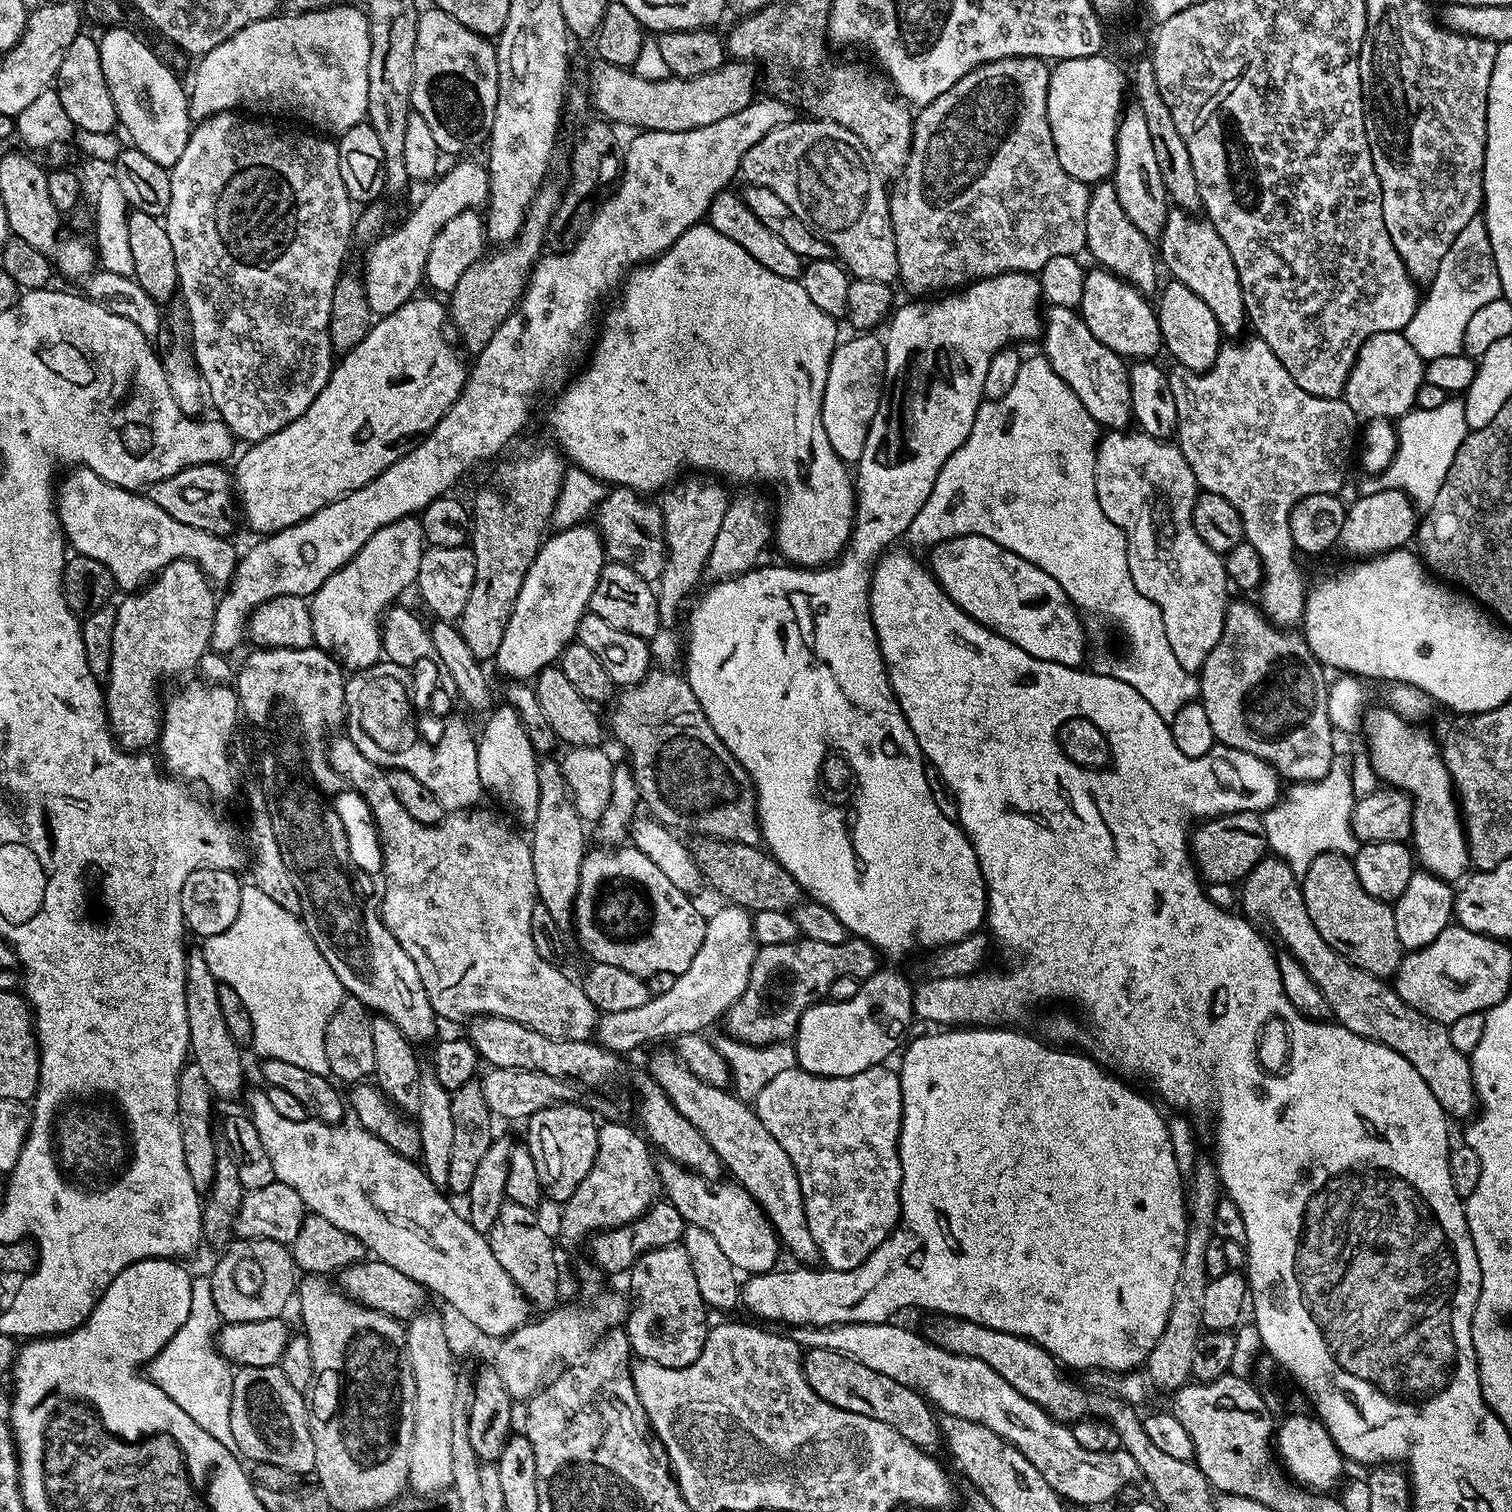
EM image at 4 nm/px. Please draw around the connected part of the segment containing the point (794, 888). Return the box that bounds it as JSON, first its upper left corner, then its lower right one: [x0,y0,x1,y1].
[693,838,804,912]

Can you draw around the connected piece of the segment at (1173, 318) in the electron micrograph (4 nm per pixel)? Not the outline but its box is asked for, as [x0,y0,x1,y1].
[1155,279,1222,372]

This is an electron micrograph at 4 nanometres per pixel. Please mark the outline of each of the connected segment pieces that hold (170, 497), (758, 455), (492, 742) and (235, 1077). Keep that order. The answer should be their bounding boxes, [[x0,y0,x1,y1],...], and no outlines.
[[146,464,234,537],[548,222,856,568],[476,706,538,826],[186,970,244,1096]]

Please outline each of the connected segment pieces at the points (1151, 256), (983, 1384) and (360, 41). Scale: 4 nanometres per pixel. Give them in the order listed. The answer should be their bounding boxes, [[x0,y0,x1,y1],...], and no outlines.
[[1086,182,1161,294],[792,1322,1142,1504],[188,6,370,134]]

